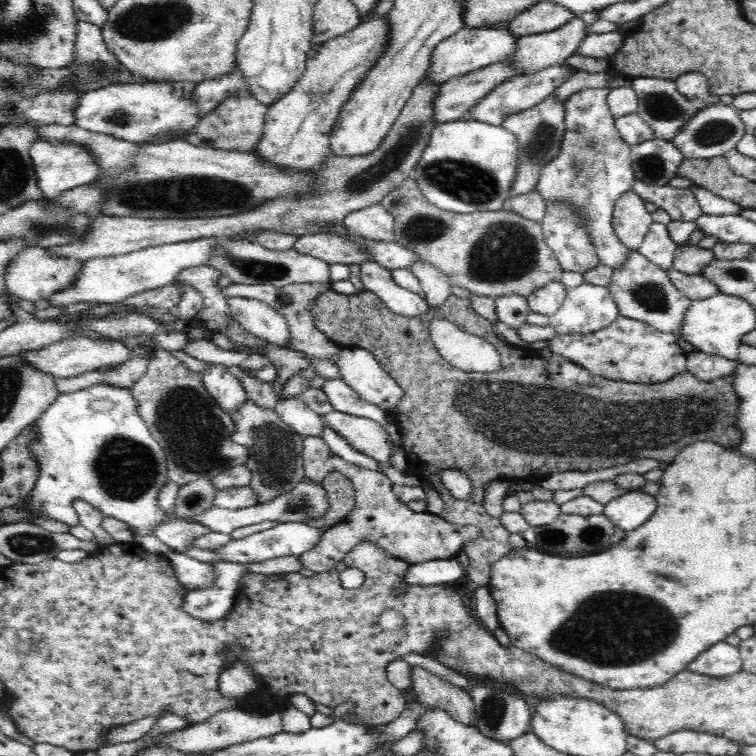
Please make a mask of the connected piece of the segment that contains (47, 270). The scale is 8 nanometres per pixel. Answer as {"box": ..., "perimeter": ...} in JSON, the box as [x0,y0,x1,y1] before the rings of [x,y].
{"box":[5,246,83,302],"perimeter":[[[38,246],[25,249],[18,257],[10,261],[11,264],[5,277],[7,292],[20,297],[20,299],[34,302],[64,291],[77,278],[83,268],[83,264],[79,260],[54,257]]]}

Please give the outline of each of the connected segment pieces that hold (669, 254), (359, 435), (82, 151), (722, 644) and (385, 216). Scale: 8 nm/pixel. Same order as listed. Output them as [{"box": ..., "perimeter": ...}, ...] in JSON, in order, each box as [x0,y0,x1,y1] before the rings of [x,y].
[{"box":[640,222,677,270],"perimeter":[[[660,222],[650,225],[648,235],[643,239],[640,254],[660,269],[672,270],[677,244],[672,241],[667,226]]]},{"box":[323,409,394,465],"perimeter":[[[336,409],[325,414],[323,423],[340,433],[357,451],[389,465],[394,456],[394,445],[390,443],[388,431],[370,418],[346,414]]]},{"box":[29,137,100,199],"perimeter":[[[38,137],[29,148],[29,153],[34,163],[38,187],[44,199],[59,197],[65,190],[76,188],[92,182],[98,176],[100,167],[92,151],[84,145],[70,141],[48,141]]]},{"box":[686,640,743,677],"perimeter":[[[725,640],[716,642],[708,650],[698,654],[686,669],[709,677],[724,677],[742,671],[743,662],[739,647],[728,644]]]},{"box":[343,203,395,242],"perimeter":[[[380,203],[348,214],[343,224],[355,236],[383,242],[395,240],[395,219]]]}]

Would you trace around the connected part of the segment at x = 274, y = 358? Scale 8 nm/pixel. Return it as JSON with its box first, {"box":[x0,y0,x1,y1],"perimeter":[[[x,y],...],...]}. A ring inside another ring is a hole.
{"box":[262,344,312,398],"perimeter":[[[268,344],[262,347],[266,358],[270,359],[272,364],[277,368],[278,374],[274,379],[274,394],[281,398],[283,394],[283,386],[291,376],[298,374],[300,370],[311,368],[312,364],[308,362],[307,355],[296,350],[289,350],[289,348],[278,347]]]}

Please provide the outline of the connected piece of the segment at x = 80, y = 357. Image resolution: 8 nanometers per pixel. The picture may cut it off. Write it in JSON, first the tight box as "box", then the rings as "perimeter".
{"box":[25,335,131,378],"perimeter":[[[81,335],[53,343],[41,350],[25,352],[25,359],[34,365],[36,369],[42,370],[56,378],[70,378],[80,376],[88,371],[96,370],[100,366],[120,365],[130,357],[131,350],[123,340],[92,340]]]}

